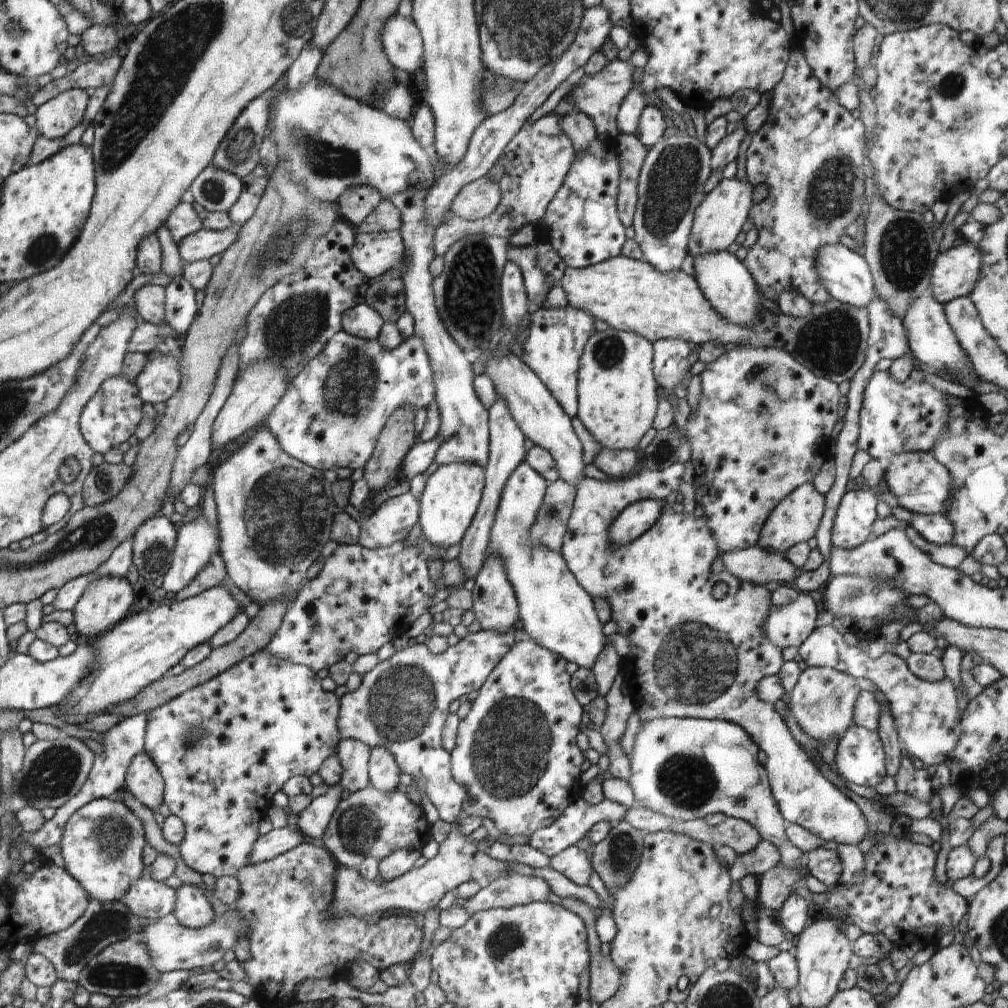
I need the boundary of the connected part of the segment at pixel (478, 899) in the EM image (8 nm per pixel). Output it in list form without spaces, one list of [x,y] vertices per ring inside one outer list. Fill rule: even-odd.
[[[508,873],[491,881],[472,899],[460,901],[456,896],[454,904],[464,907],[471,916],[473,913],[497,907],[508,909],[535,901],[546,903],[550,898],[550,893],[548,882],[542,878]]]

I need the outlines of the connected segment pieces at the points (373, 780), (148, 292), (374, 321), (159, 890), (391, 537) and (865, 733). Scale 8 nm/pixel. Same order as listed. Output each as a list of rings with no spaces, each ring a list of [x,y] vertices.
[[[387,747],[371,748],[367,768],[370,784],[376,789],[383,792],[393,792],[397,789],[401,771],[398,769],[393,753]]]
[[[168,286],[142,287],[134,295],[132,303],[139,308],[142,318],[148,323],[167,323]]]
[[[364,302],[343,313],[342,328],[351,336],[377,339],[383,329],[383,316]]]
[[[148,877],[138,879],[126,898],[130,910],[156,921],[174,914],[177,906],[177,890]]]
[[[408,490],[395,494],[364,521],[358,544],[366,549],[380,549],[405,540],[419,521],[420,508],[420,498]]]
[[[858,724],[852,726],[840,738],[838,744],[836,744],[836,753],[834,765],[837,769],[838,774],[844,778],[846,781],[850,781],[858,786],[865,786],[868,788],[884,788],[884,780],[888,780],[888,770],[887,770],[887,750],[885,748],[884,742],[880,737],[880,732],[871,732],[868,728],[859,727]]]

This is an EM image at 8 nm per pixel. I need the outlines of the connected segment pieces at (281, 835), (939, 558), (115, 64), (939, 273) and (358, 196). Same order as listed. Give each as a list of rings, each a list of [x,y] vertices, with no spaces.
[[[288,827],[274,828],[268,834],[260,836],[253,848],[249,864],[270,861],[284,852],[293,850],[296,846],[303,843],[304,840],[305,837],[297,828],[293,830]]]
[[[910,524],[905,525],[905,532],[910,541],[939,566],[959,569],[961,563],[965,562],[964,559],[971,555],[959,545],[936,545],[927,542]]]
[[[115,54],[104,58],[101,63],[98,60],[82,62],[72,74],[50,82],[42,90],[37,89],[32,101],[40,108],[50,100],[73,89],[86,89],[88,92],[93,92],[97,88],[107,86],[112,90],[123,63],[124,58]]]
[[[968,242],[952,246],[948,251],[940,252],[936,258],[931,275],[931,288],[928,291],[942,305],[959,297],[968,297],[979,283],[982,268],[984,268],[983,252],[978,245]]]
[[[353,187],[339,197],[337,204],[344,219],[350,221],[353,228],[360,226],[381,203],[384,197],[376,188]]]

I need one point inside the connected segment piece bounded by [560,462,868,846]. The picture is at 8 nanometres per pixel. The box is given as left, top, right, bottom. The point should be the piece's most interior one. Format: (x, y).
(695, 657)

